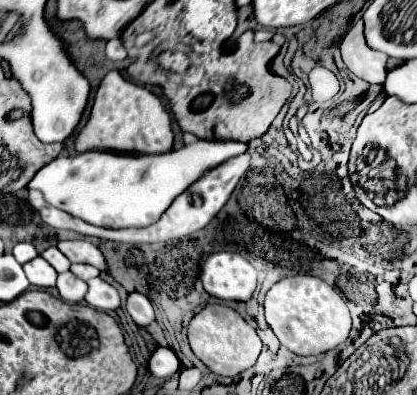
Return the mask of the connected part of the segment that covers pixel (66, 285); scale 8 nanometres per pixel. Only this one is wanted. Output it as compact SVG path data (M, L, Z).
M63 272L57 278L57 290L65 302L73 304L73 302L83 300L83 296L87 292L87 284L81 278L73 276L73 272Z

